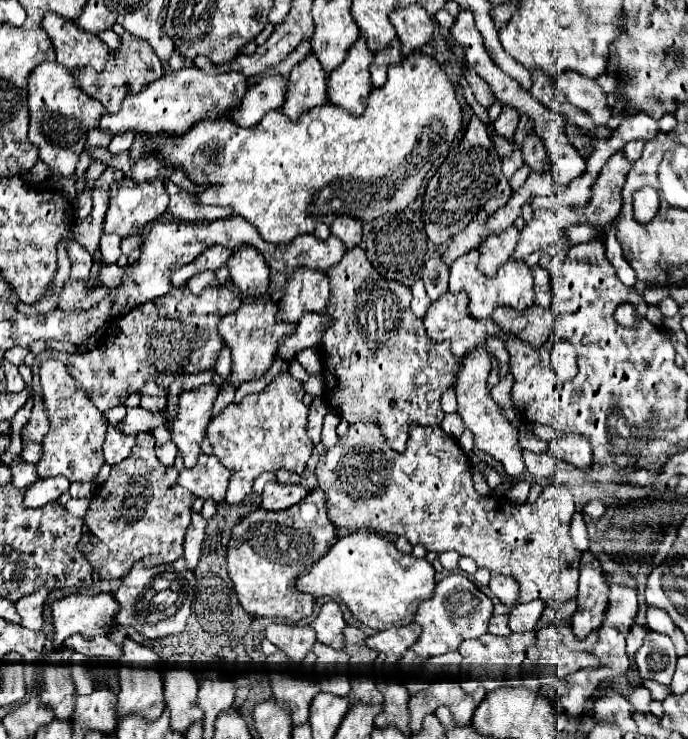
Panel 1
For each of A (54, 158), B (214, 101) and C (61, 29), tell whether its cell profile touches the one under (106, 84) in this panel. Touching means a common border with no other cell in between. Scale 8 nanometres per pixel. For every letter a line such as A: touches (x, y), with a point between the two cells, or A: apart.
A: touches (88, 93)
B: touches (132, 93)
C: touches (84, 67)

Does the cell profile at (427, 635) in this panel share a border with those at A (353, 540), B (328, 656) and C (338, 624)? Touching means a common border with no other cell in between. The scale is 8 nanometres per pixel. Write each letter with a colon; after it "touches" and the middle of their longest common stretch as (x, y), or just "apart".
A: touches (423, 601)
B: apart
C: apart

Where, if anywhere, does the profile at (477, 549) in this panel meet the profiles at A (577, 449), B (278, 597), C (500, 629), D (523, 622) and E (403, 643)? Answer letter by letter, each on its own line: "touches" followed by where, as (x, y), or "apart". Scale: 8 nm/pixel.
A: apart
B: touches (326, 507)
C: apart
D: touches (533, 599)
E: apart

